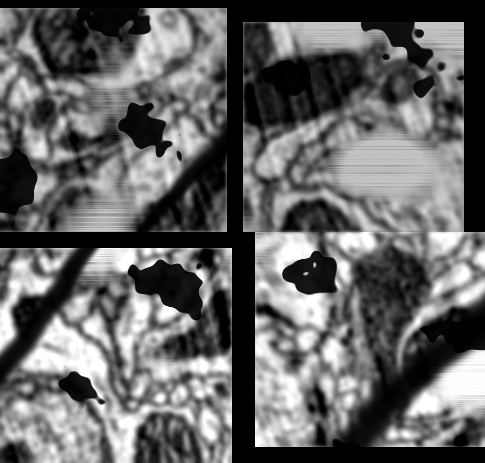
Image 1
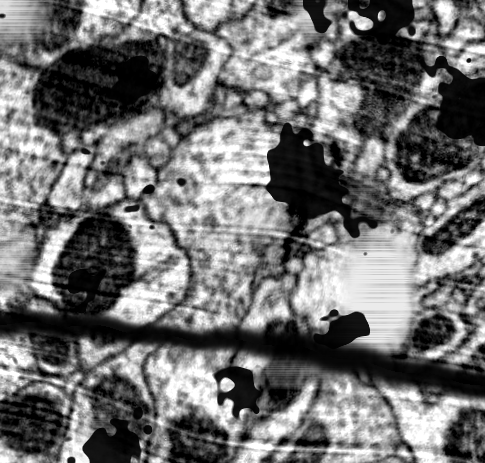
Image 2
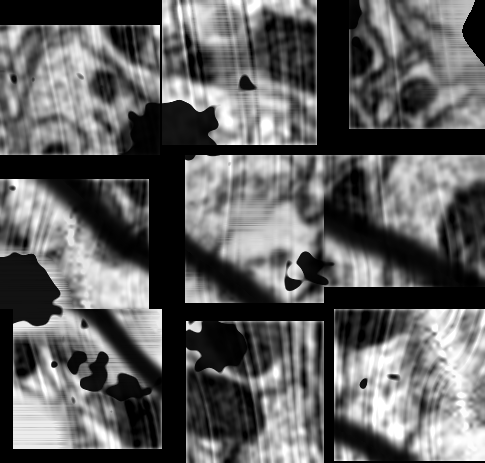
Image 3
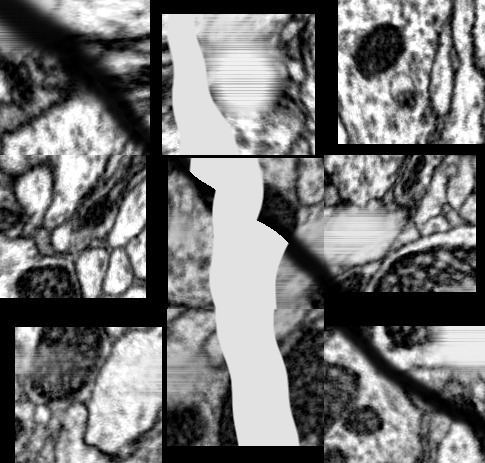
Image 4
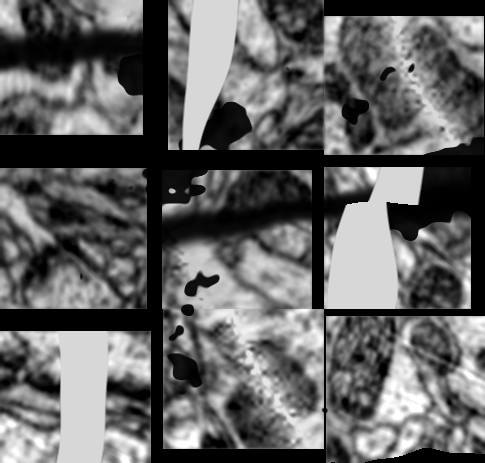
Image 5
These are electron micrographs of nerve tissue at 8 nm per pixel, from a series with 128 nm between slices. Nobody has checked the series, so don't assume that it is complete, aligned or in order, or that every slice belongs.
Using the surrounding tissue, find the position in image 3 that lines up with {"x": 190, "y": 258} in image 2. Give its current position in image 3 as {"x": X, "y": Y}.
{"x": 221, "y": 234}

